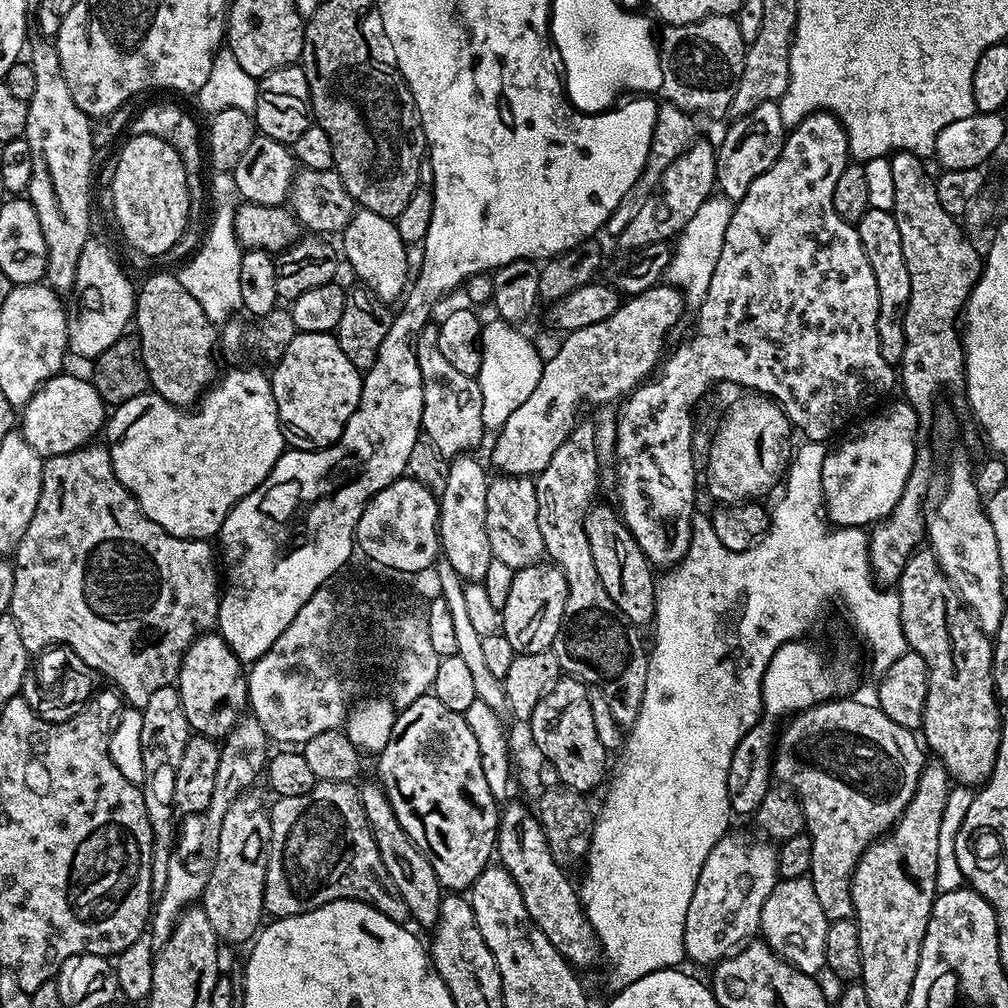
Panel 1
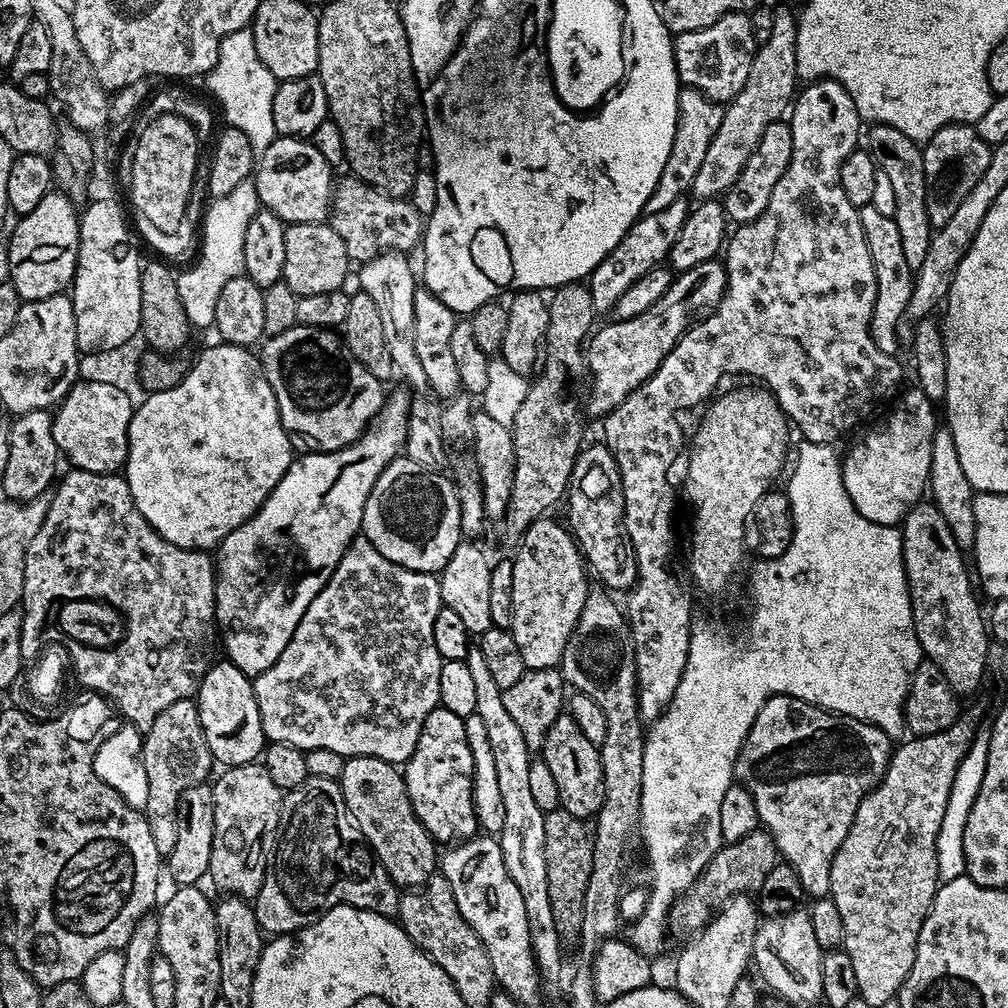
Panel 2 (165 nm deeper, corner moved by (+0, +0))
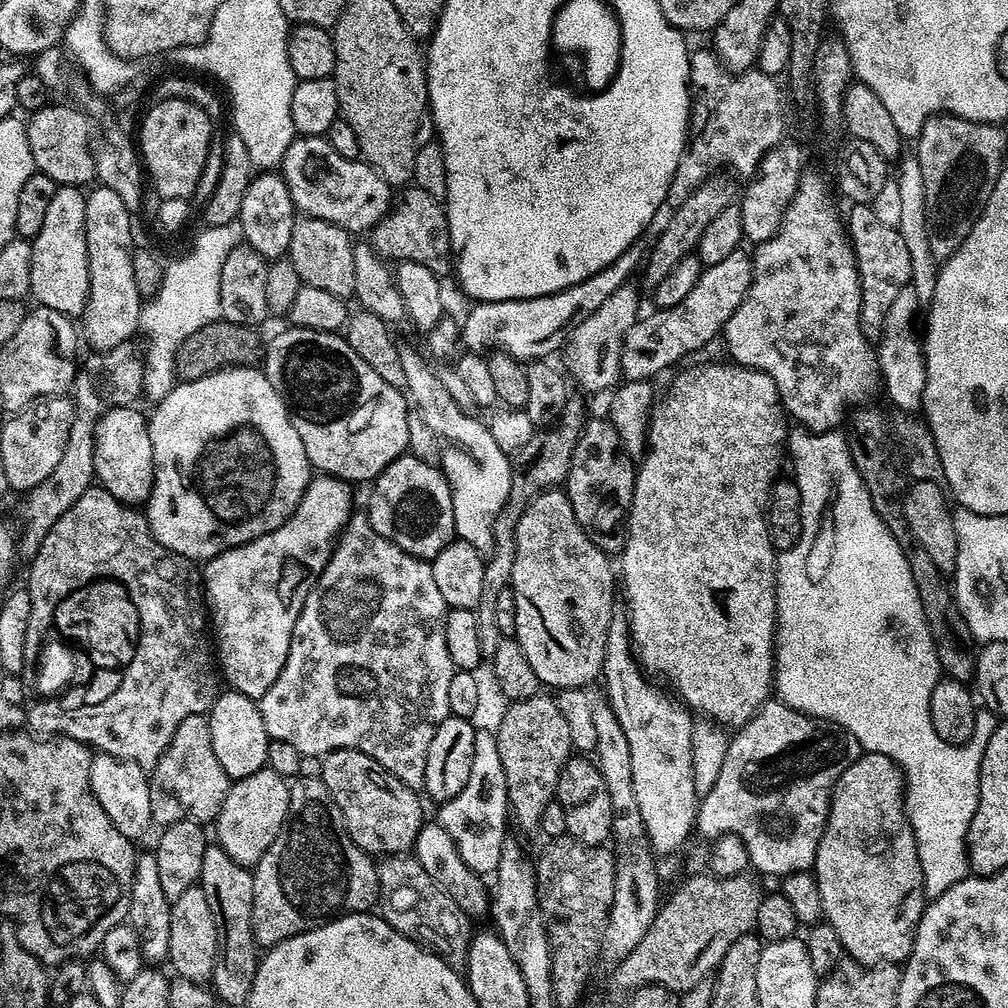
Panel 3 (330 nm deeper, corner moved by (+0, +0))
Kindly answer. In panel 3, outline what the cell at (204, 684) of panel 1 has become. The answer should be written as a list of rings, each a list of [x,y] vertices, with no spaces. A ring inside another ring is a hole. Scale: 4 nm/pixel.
[[[224,690],[217,695],[212,709],[206,714],[210,726],[210,742],[214,746],[214,754],[218,762],[222,762],[222,770],[232,780],[241,780],[254,774],[268,762],[268,741],[266,722],[262,722],[262,714],[257,701],[246,694]]]

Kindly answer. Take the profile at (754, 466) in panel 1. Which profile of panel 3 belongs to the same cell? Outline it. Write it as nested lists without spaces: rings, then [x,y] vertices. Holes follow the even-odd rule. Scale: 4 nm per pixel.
[[[735,362],[727,363],[728,364],[696,364],[693,368],[681,367],[679,369],[681,372],[673,378],[672,385],[668,388],[668,393],[666,393],[661,400],[659,397],[659,399],[653,403],[652,414],[648,418],[648,443],[645,447],[643,457],[636,468],[636,485],[634,486],[634,494],[632,495],[632,505],[628,508],[626,539],[624,542],[624,550],[618,557],[618,572],[622,577],[622,600],[628,603],[628,605],[626,605],[626,611],[628,613],[628,631],[632,633],[634,655],[641,669],[643,669],[649,677],[657,678],[656,676],[661,676],[661,678],[665,680],[663,683],[667,685],[693,713],[699,714],[699,712],[701,712],[701,714],[704,715],[701,717],[707,718],[709,721],[715,722],[725,729],[739,730],[746,722],[750,722],[750,718],[754,718],[754,714],[770,699],[774,692],[774,669],[776,667],[776,657],[774,655],[774,649],[776,647],[776,557],[778,552],[777,549],[772,546],[772,539],[768,533],[768,524],[764,520],[764,514],[768,511],[768,495],[770,494],[772,485],[776,483],[778,477],[781,475],[780,459],[785,459],[786,456],[786,441],[790,431],[790,424],[786,419],[786,413],[783,404],[780,402],[778,390],[774,386],[774,382],[765,372],[759,372],[753,368],[745,368],[744,365]]]

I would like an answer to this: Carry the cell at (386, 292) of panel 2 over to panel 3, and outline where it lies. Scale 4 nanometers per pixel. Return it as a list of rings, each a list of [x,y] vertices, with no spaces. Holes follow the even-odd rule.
[[[407,346],[400,349],[407,395],[415,411],[426,418],[426,426],[430,426],[430,431],[434,433],[440,451],[438,467],[448,479],[454,502],[456,536],[470,542],[470,546],[474,546],[474,550],[481,554],[488,554],[494,546],[494,520],[510,494],[512,461],[509,453],[504,452],[498,442],[494,442],[494,434],[485,421],[483,424],[475,420],[475,415],[458,410],[458,402],[454,402],[446,386],[442,386],[442,378],[438,378],[433,365],[421,356]]]

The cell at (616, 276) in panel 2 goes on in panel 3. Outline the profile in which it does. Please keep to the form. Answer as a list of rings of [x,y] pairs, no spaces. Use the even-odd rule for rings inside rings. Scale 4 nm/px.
[[[626,283],[618,290],[614,290],[614,294],[610,294],[610,298],[606,298],[606,302],[602,302],[602,306],[594,310],[594,314],[587,316],[568,334],[568,339],[562,349],[565,364],[563,367],[571,383],[575,387],[577,384],[584,392],[606,391],[607,393],[621,383],[620,359],[624,349],[624,335],[630,330],[630,326],[636,324],[642,312],[640,296],[632,287],[631,283]]]

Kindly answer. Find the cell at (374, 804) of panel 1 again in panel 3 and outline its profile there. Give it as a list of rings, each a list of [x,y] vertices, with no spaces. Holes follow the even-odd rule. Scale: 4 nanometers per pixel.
[[[339,748],[328,752],[322,758],[320,781],[326,786],[326,790],[330,790],[330,798],[334,798],[350,838],[362,851],[373,857],[383,858],[407,853],[415,845],[420,827],[426,822],[424,808],[416,797],[419,796],[417,789],[406,786],[401,780],[394,778],[394,774],[387,772],[374,758],[353,748]]]

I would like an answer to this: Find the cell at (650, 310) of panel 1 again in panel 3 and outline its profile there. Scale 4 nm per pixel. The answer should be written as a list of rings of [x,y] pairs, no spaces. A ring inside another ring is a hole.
[[[741,250],[734,254],[729,254],[723,262],[717,262],[716,265],[705,268],[702,278],[698,278],[698,283],[694,285],[694,290],[690,290],[690,295],[682,298],[682,302],[678,302],[678,306],[656,308],[652,310],[649,316],[647,314],[641,315],[636,324],[630,326],[630,330],[624,335],[624,349],[620,359],[623,379],[625,381],[651,381],[652,376],[666,371],[671,364],[677,363],[676,365],[679,365],[681,363],[679,360],[683,356],[688,356],[691,352],[696,352],[699,348],[706,347],[715,336],[717,339],[723,333],[730,314],[734,314],[734,310],[738,310],[738,306],[742,306],[742,302],[750,290],[751,281],[752,261],[747,251]]]

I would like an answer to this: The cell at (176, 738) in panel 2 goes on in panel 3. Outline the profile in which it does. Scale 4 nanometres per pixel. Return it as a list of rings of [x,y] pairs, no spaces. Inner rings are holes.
[[[207,715],[191,716],[178,722],[170,746],[166,746],[148,777],[152,824],[167,826],[183,820],[215,821],[229,783],[230,777],[222,770],[222,762],[218,762],[210,742]]]

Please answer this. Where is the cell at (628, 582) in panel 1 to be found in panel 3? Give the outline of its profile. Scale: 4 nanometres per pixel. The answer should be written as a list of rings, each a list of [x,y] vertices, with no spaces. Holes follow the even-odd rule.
[[[606,418],[600,420],[589,419],[581,430],[573,457],[570,458],[569,472],[566,479],[566,491],[570,498],[570,506],[574,506],[574,514],[582,526],[582,530],[609,558],[619,557],[624,550],[626,539],[626,521],[628,508],[632,505],[632,495],[636,485],[636,468],[633,457],[624,453],[624,447],[620,444],[618,430],[614,430],[612,423]]]

